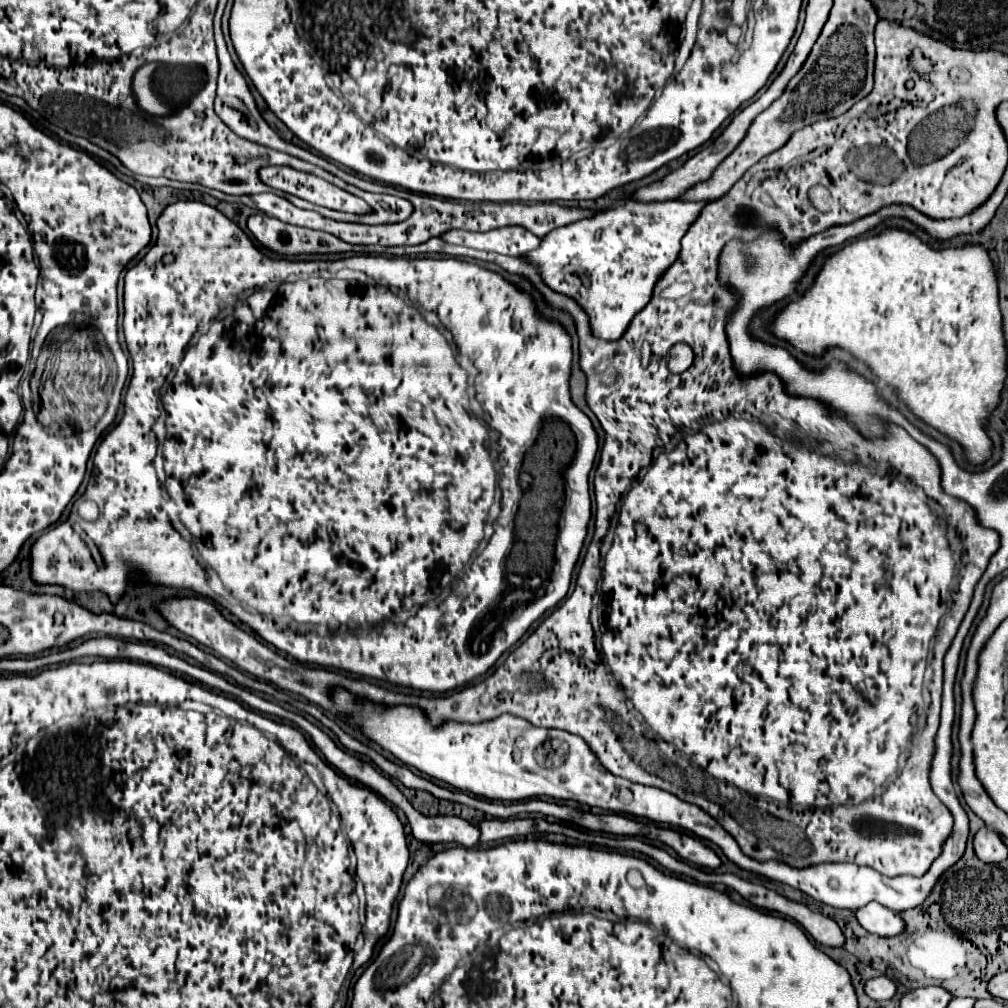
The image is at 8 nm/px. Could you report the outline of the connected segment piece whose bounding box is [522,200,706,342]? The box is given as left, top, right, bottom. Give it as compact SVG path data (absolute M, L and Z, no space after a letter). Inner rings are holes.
M628 200L550 232L532 254L524 254L522 258L536 264L546 286L580 304L596 338L614 342L650 302L660 274L678 258L680 240L704 206L704 202L686 200Z

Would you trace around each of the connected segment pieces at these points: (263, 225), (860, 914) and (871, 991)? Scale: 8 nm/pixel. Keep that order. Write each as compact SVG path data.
M252 214L248 218L248 230L264 248L282 256L344 254L348 250L348 244L336 236L286 224L268 214Z
M870 902L868 906L854 910L854 916L864 930L878 934L878 936L896 936L904 930L904 920L896 912L876 902Z
M876 976L876 978L870 978L866 984L864 984L864 992L872 998L872 1000L890 1000L894 994L896 994L896 984L886 978L886 976Z

